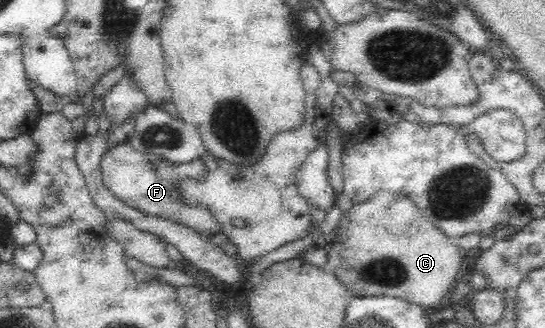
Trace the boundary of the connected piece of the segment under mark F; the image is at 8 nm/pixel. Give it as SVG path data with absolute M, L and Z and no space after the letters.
M126 141L114 144L103 152L100 169L103 185L113 193L113 197L127 203L129 207L143 214L189 226L205 237L223 234L222 224L217 222L210 208L202 204L187 204L178 192L178 184L182 180L202 181L208 174L208 168L200 156L186 163L173 164L159 155L141 153Z

